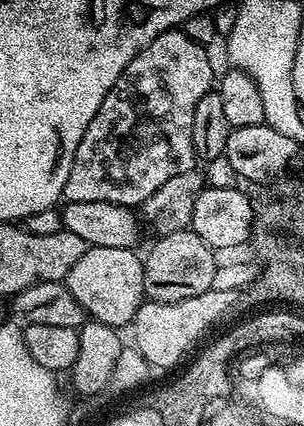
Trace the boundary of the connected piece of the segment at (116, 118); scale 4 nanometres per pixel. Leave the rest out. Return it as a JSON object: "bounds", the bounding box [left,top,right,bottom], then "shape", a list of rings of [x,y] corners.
{"bounds":[63,28,216,206],"shape":[[[181,28],[161,33],[144,51],[140,51],[124,67],[120,79],[104,95],[100,111],[88,123],[80,147],[72,159],[72,171],[68,171],[68,183],[64,183],[63,198],[66,201],[107,201],[117,205],[141,206],[143,201],[163,183],[168,183],[180,171],[195,168],[196,158],[192,147],[192,114],[196,103],[205,93],[211,92],[216,81],[214,65],[210,62],[207,46],[194,42]]]}

